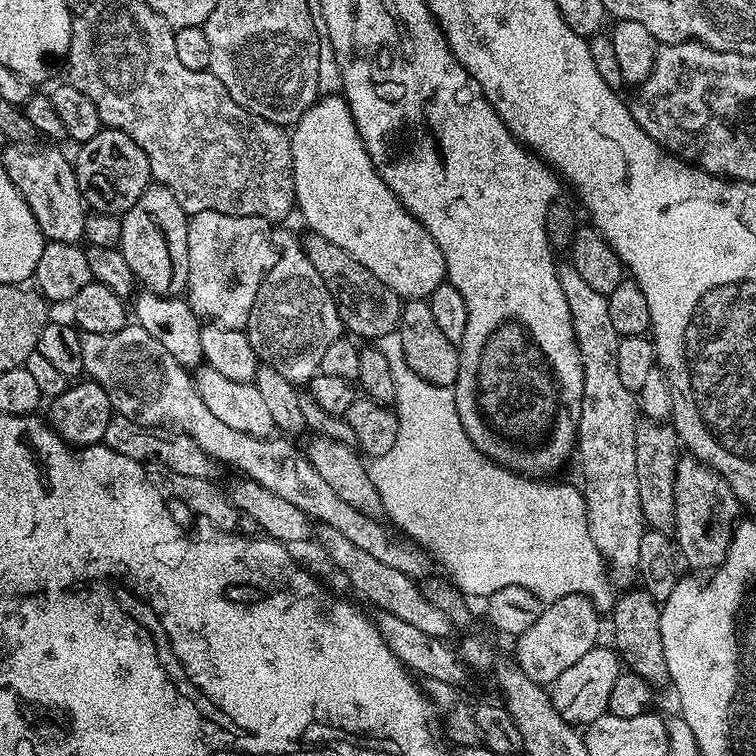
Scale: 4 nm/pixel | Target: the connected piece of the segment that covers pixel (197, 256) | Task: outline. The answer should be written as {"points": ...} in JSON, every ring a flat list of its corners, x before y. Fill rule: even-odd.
{"points":[[200,212,189,219,190,274,186,299,197,316,227,328,247,329,258,286,278,255,272,247,272,230,273,225,266,218,253,216]]}

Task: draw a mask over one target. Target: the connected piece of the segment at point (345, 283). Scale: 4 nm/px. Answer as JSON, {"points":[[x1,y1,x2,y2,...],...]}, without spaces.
{"points":[[308,234,308,237,306,235,303,237,302,243,310,262,314,262,314,270,318,270,318,274,322,274,322,282,328,284,330,294,336,300,343,327,347,331,349,328,353,332,353,334,351,333,353,337,361,336,364,342,379,342,386,334,397,331,402,301,399,296,394,294,394,290,390,290,390,286,378,282,378,278,374,278,374,274,370,274,370,270,366,270,366,266,362,266,362,262,358,262,353,256,346,254,346,250,342,250,342,246,334,246,334,242,330,242,326,238]]}

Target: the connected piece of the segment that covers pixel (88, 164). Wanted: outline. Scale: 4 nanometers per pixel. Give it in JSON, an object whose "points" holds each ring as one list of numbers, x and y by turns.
{"points":[[101,127,90,142,79,145,75,149,74,167,78,190,82,194,85,205,93,212,123,217,142,198,149,184,153,183,150,162,146,162,146,154,142,154,142,146,130,138,122,130]]}

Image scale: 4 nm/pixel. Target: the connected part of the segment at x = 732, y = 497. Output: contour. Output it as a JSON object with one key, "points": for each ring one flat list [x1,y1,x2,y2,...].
{"points":[[681,455,674,474,674,539,687,567,689,564,692,568,715,570,723,562,732,541,733,527,741,515,739,512,742,505,722,474,694,455]]}

